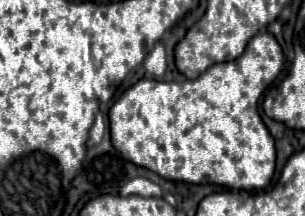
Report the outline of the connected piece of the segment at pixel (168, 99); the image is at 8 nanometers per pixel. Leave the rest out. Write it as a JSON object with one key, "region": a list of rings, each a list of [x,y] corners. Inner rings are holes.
{"region":[[[258,33],[246,47],[244,55],[236,61],[216,63],[194,81],[156,81],[140,79],[134,87],[122,93],[122,97],[110,109],[110,133],[112,145],[126,159],[140,167],[146,167],[170,181],[186,183],[214,183],[228,189],[256,191],[266,189],[274,177],[276,149],[274,139],[258,113],[258,101],[266,87],[282,73],[284,55],[270,33]]]}

